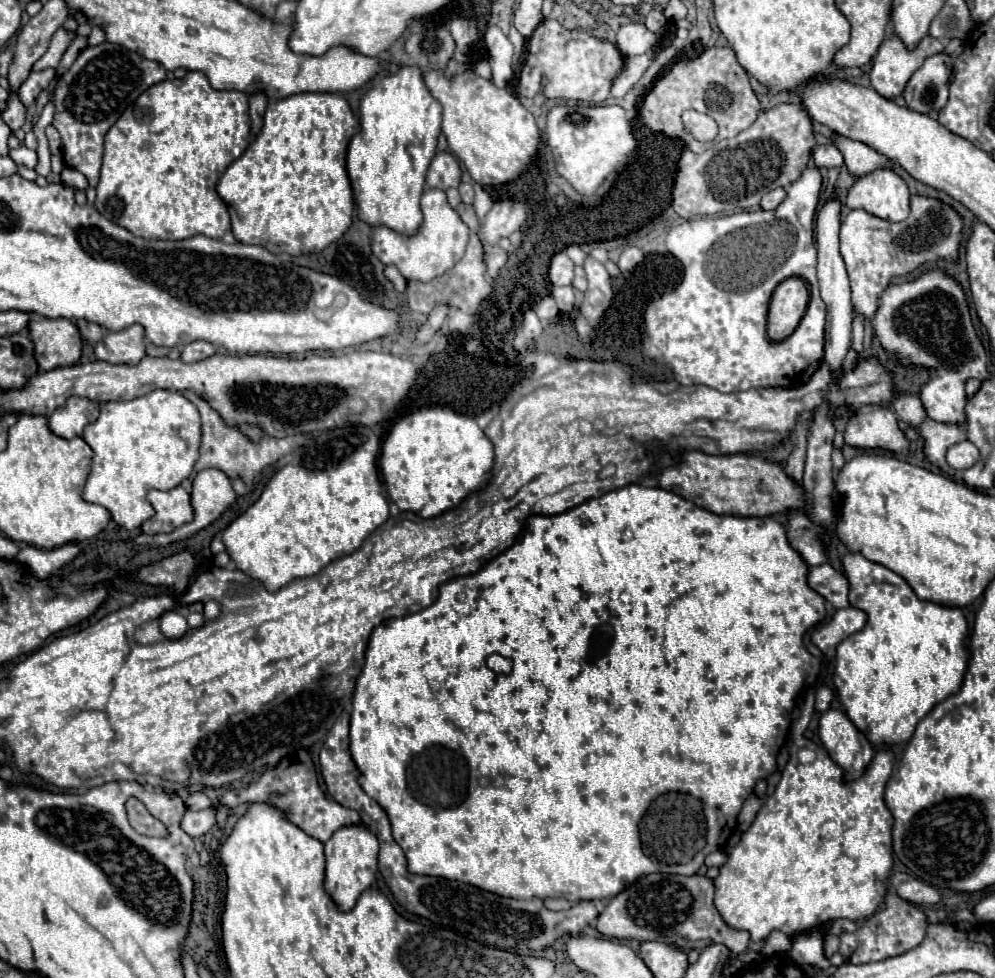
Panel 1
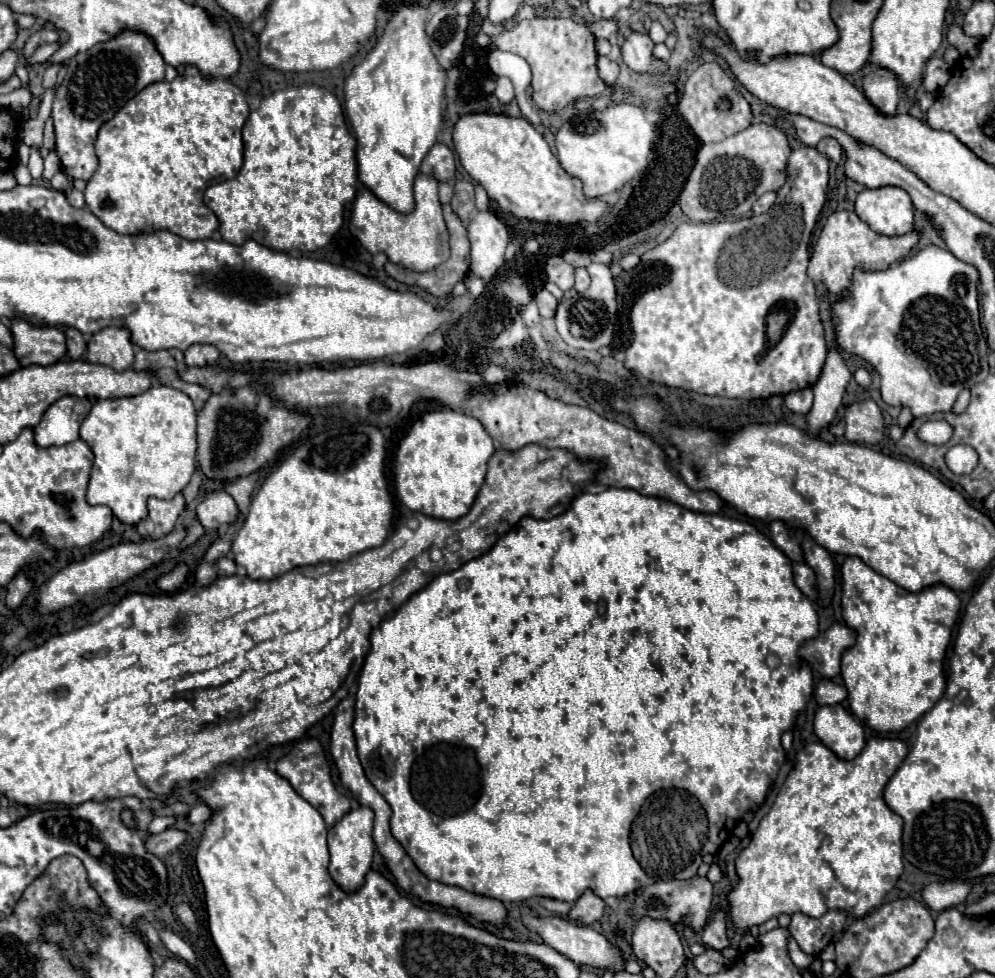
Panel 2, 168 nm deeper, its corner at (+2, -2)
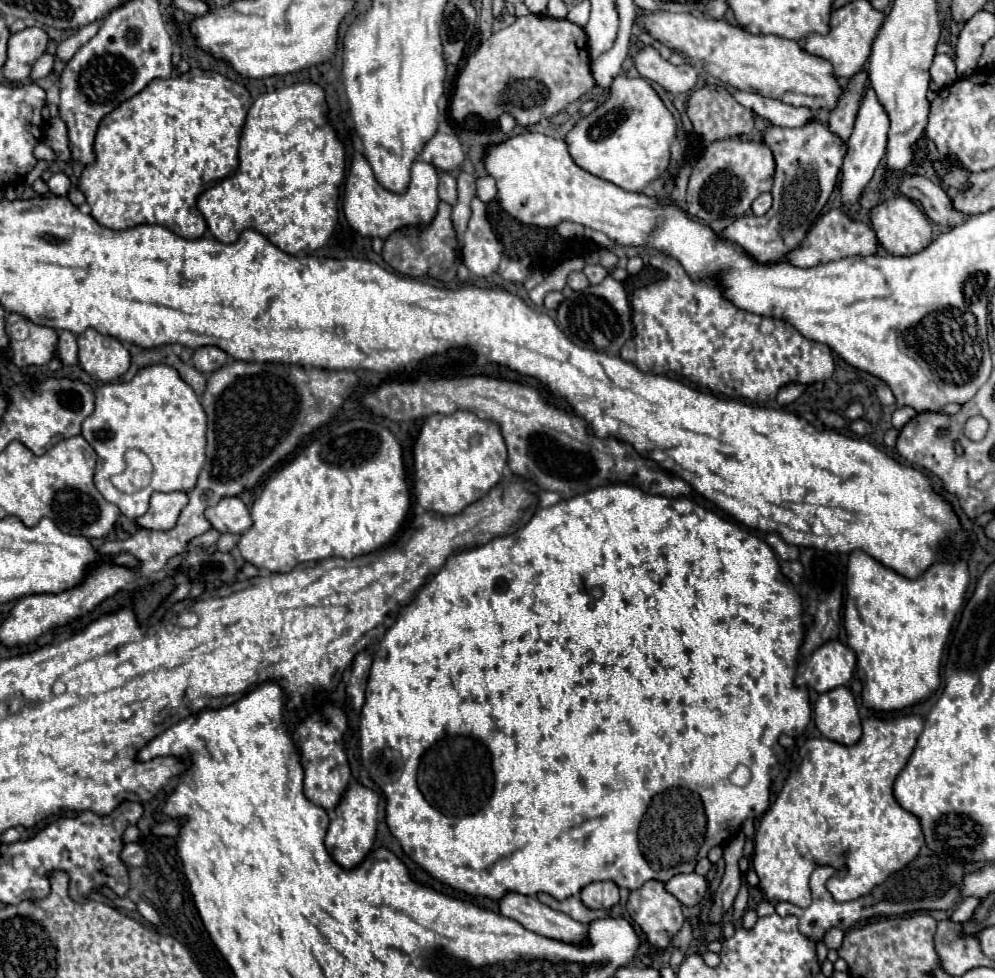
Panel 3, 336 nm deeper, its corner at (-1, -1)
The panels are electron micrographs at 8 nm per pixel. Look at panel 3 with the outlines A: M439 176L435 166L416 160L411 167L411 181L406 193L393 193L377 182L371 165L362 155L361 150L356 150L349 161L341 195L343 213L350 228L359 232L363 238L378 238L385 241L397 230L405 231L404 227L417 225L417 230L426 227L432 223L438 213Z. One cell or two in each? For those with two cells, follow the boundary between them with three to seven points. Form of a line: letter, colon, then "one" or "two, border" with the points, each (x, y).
A: one

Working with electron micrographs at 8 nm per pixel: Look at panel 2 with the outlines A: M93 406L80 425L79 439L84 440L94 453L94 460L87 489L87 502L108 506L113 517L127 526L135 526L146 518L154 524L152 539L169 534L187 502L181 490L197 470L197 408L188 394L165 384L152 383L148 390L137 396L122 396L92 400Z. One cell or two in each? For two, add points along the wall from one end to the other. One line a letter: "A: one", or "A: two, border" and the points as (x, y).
A: two, border (180, 493), (176, 493), (170, 499), (152, 496), (146, 502), (147, 514)

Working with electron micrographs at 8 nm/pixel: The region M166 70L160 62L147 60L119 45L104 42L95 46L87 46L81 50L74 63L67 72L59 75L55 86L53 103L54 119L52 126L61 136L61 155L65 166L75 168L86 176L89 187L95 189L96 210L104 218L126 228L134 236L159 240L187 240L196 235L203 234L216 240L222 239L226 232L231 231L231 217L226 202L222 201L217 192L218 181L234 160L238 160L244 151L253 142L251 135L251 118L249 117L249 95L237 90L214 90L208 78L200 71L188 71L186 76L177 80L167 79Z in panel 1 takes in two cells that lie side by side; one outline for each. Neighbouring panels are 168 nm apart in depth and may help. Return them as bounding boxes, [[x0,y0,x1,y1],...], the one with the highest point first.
[[52,41,167,189],[94,71,252,241]]

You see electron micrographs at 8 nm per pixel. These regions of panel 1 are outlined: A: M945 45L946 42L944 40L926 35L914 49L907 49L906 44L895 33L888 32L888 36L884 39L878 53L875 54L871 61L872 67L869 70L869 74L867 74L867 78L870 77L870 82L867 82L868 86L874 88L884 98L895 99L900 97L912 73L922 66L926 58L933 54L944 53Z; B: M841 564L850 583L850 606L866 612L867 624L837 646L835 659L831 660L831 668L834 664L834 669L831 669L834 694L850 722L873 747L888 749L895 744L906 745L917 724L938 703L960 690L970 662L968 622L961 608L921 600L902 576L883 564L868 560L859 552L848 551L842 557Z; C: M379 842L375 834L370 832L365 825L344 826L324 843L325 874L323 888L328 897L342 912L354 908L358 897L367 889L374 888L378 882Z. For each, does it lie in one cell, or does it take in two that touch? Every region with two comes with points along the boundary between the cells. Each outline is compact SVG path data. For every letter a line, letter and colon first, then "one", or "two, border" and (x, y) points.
A: one
B: one
C: one

